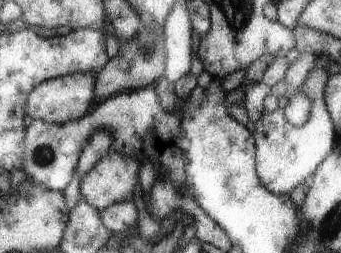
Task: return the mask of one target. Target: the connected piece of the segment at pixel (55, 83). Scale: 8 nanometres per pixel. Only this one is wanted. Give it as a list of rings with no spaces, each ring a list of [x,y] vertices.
[[[75,72],[64,76],[49,78],[28,91],[24,103],[27,120],[43,120],[47,123],[62,124],[87,114],[93,107],[95,77],[87,72]]]

